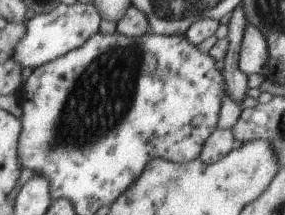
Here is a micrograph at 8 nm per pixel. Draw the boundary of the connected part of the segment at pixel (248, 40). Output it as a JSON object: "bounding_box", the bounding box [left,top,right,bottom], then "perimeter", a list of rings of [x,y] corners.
{"bounding_box":[239,24,269,75],"perimeter":[[[248,24],[243,33],[243,39],[239,56],[239,69],[246,75],[251,73],[263,73],[269,59],[269,49],[265,36],[257,27]]]}

